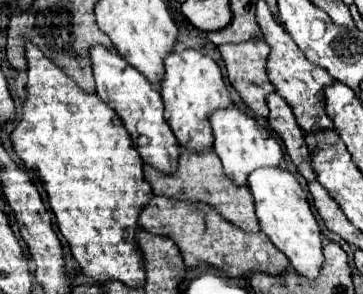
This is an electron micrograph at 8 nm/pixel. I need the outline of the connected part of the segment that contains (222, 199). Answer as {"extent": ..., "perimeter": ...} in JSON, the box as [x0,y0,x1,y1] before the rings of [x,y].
{"extent":[144,148,260,232],"perimeter":[[[182,148],[180,158],[178,158],[178,168],[174,174],[164,174],[164,172],[144,164],[144,178],[152,184],[154,194],[176,198],[176,200],[192,200],[192,202],[202,200],[202,202],[214,206],[228,222],[236,224],[238,228],[242,228],[246,232],[256,232],[260,228],[258,218],[254,214],[254,198],[252,198],[248,186],[236,186],[222,172],[220,158],[212,150],[192,152],[192,150]]]}

